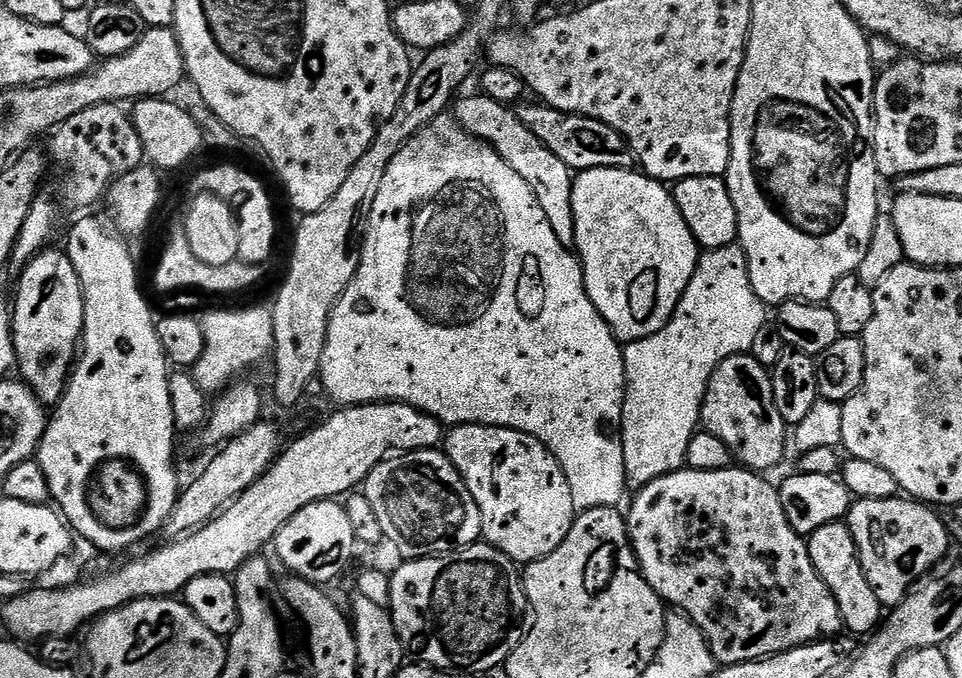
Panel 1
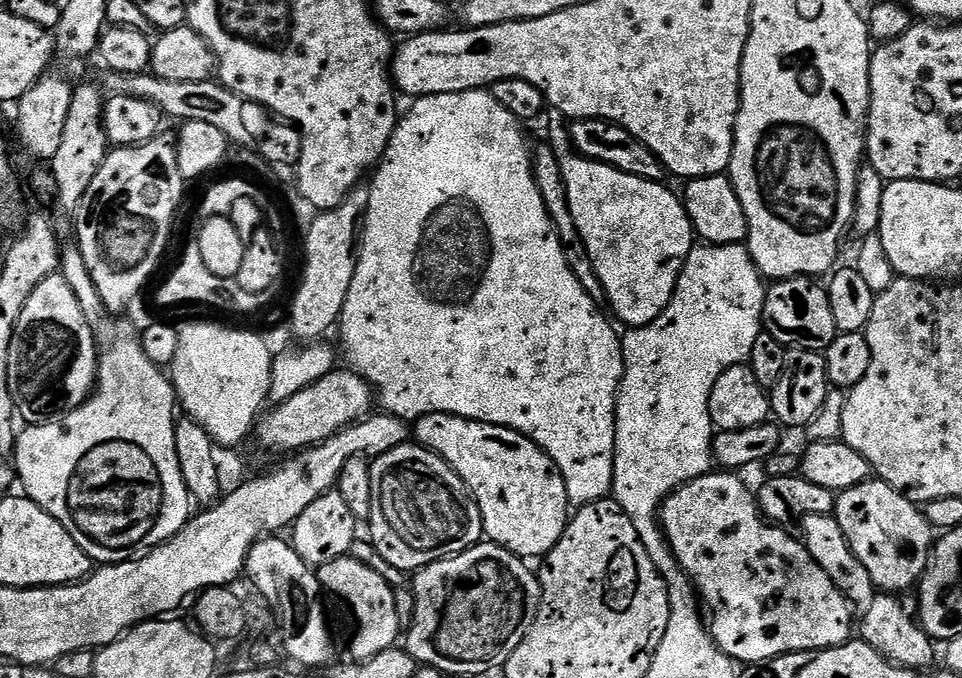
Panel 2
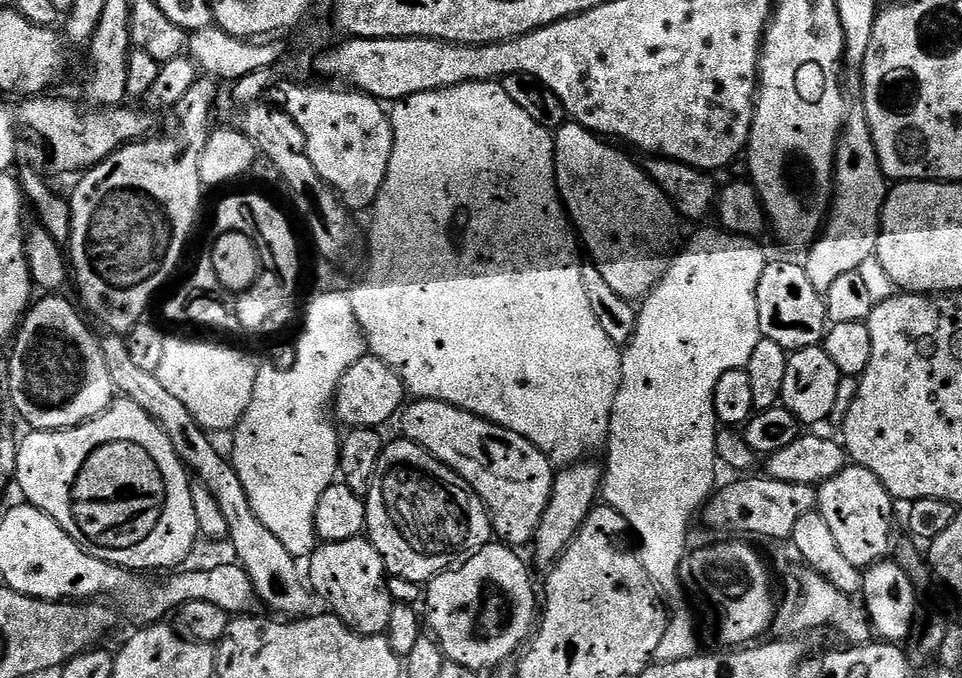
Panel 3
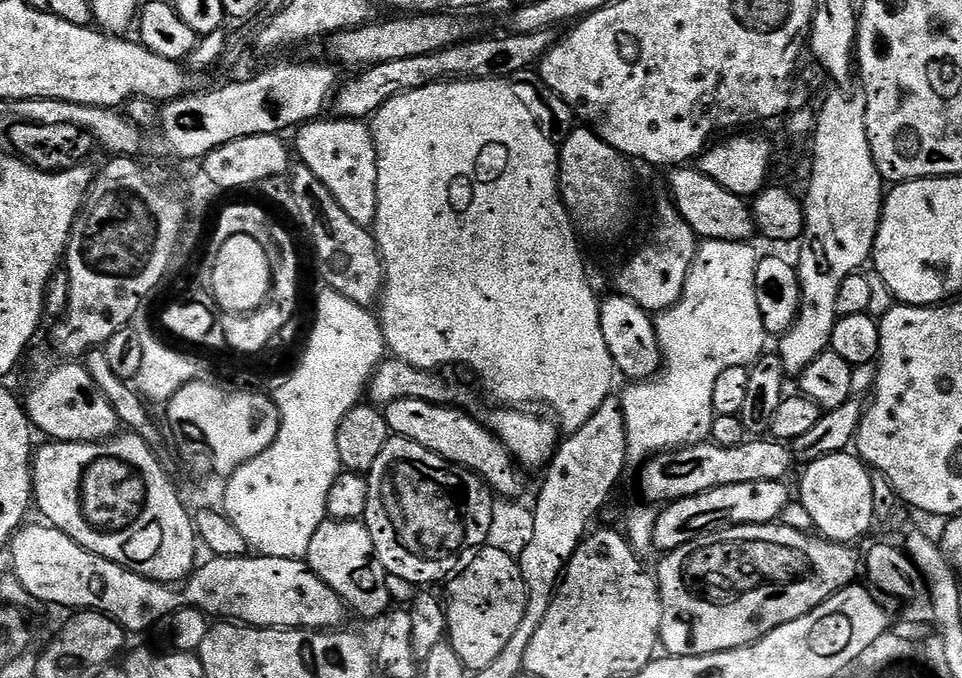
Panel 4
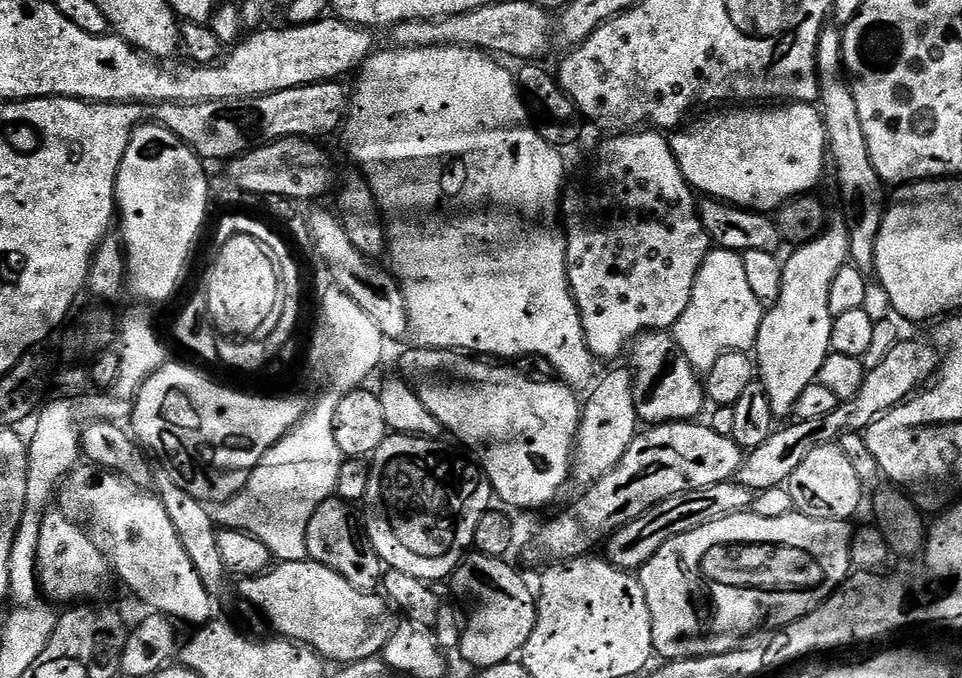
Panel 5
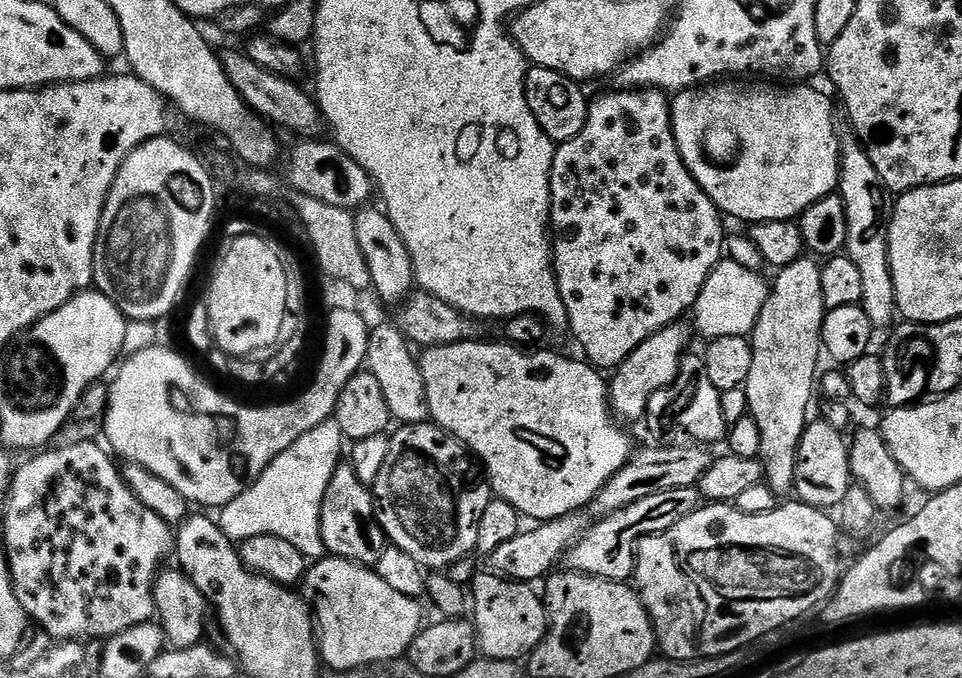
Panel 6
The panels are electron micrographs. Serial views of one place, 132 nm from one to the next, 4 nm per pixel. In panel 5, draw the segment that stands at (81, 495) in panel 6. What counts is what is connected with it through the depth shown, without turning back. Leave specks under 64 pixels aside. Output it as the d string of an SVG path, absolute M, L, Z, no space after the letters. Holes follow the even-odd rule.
M46 511L40 523L36 575L39 577L40 591L49 601L68 606L73 602L87 601L87 596L103 594L104 587L108 584L108 572L110 576L110 561L101 545L95 539L92 541L76 525L75 519L69 518L63 511L57 511Z

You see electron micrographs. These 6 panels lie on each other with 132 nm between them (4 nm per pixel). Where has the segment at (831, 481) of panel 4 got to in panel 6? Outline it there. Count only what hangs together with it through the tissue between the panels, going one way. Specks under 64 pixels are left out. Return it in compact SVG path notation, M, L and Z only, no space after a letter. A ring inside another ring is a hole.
M822 418L813 419L805 427L800 445L796 447L794 492L795 495L800 495L797 496L799 503L821 510L839 509L842 498L846 498L846 490L854 484L848 461L848 445L845 433L834 430L834 426Z

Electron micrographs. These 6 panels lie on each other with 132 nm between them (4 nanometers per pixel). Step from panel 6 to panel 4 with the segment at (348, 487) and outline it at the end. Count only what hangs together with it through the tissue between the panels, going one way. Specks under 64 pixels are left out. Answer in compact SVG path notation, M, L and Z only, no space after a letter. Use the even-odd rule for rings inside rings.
M325 518L322 526L314 530L314 538L310 538L306 563L313 574L322 578L322 582L326 582L326 586L330 586L330 590L334 590L334 594L338 594L349 609L357 608L366 619L383 617L389 611L388 603L392 600L388 593L390 577L382 562L376 559L370 530L361 521Z

